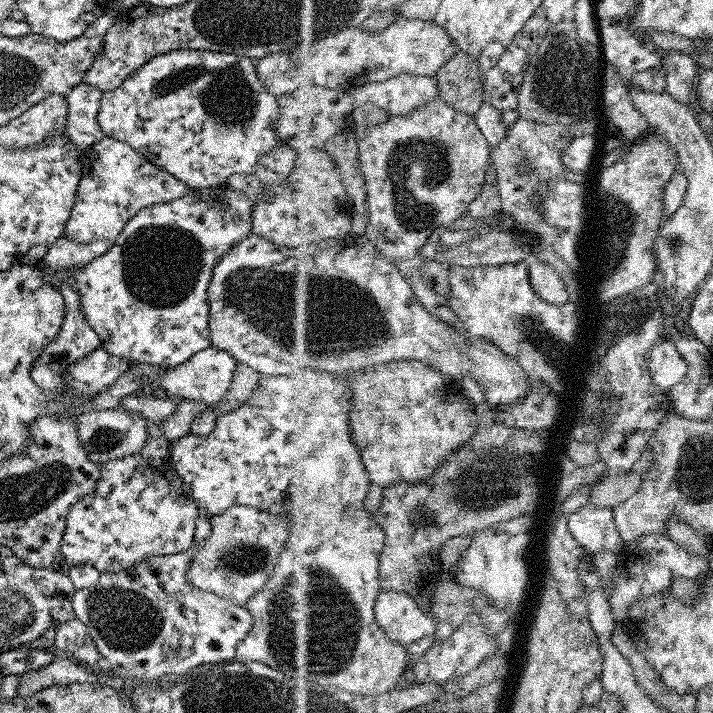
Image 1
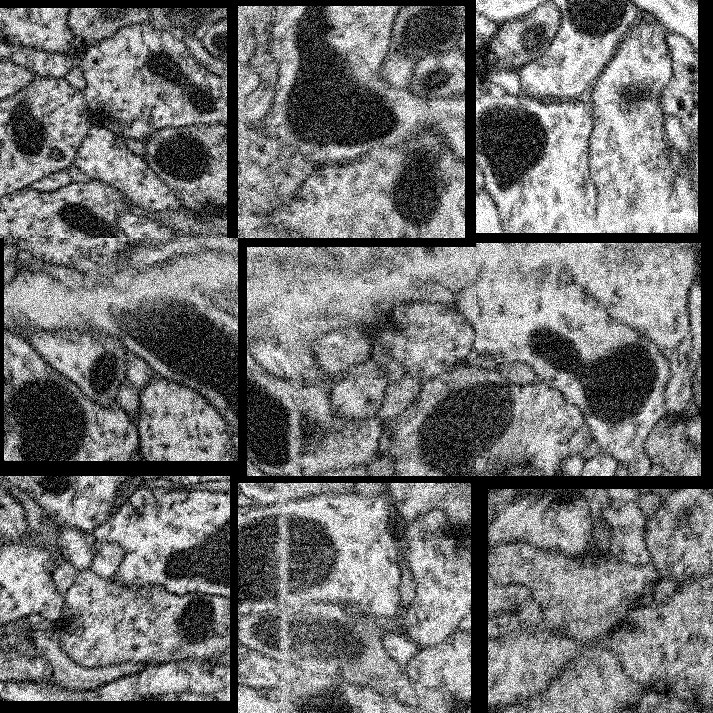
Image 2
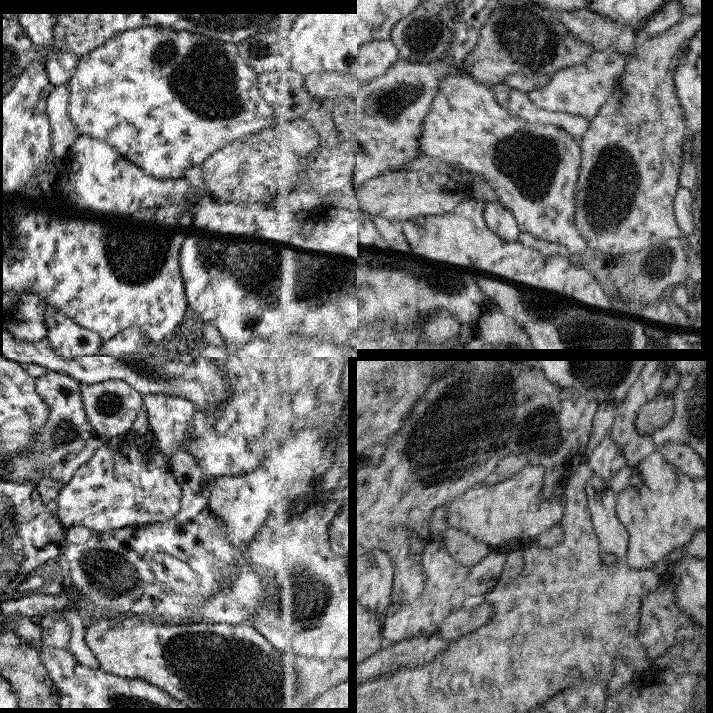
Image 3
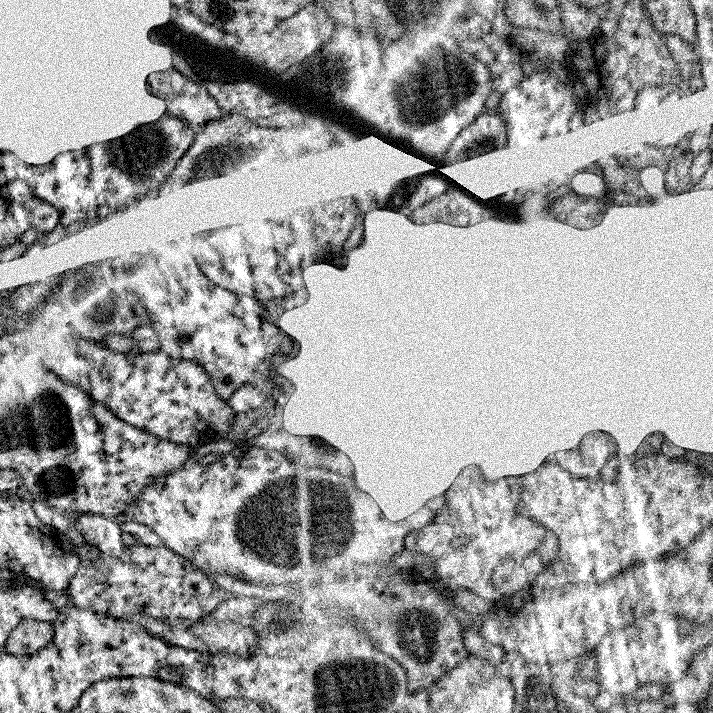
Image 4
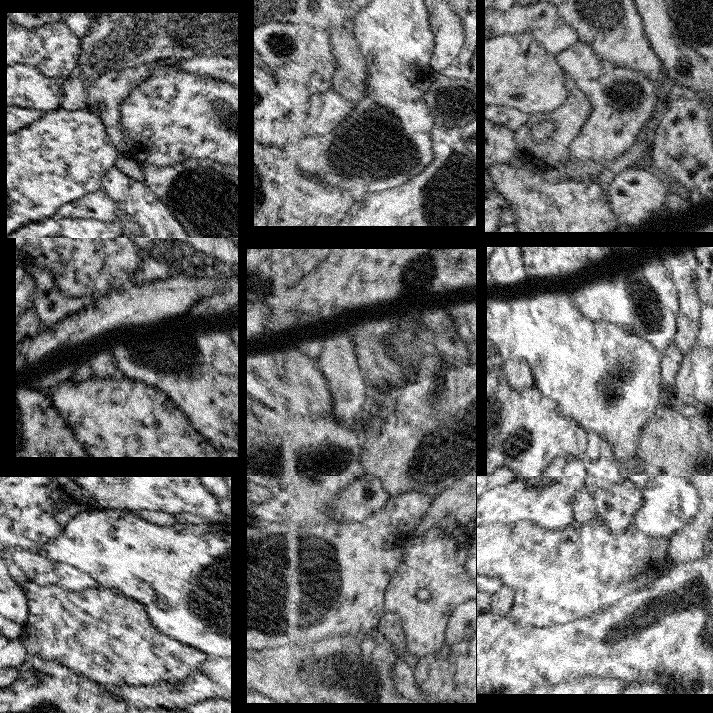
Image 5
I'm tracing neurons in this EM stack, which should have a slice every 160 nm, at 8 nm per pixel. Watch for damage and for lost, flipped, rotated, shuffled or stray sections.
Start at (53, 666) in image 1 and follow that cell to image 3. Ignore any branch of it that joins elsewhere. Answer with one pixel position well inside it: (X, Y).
(77, 648)

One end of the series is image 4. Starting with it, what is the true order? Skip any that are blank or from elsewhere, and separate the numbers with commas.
4, 5, 2, 3, 1

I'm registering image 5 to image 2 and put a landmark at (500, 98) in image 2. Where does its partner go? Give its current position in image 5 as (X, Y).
(530, 172)

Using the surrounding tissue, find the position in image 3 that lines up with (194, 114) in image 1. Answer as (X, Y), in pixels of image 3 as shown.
(173, 101)

